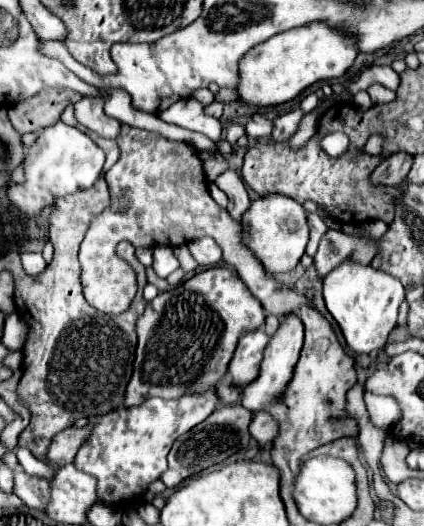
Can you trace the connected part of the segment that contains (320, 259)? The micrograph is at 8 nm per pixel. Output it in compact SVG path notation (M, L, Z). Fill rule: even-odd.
M329 229L321 239L313 261L319 277L325 277L345 259L357 259L359 263L369 265L377 253L379 253L379 239L373 241L363 235L349 235L343 231Z

